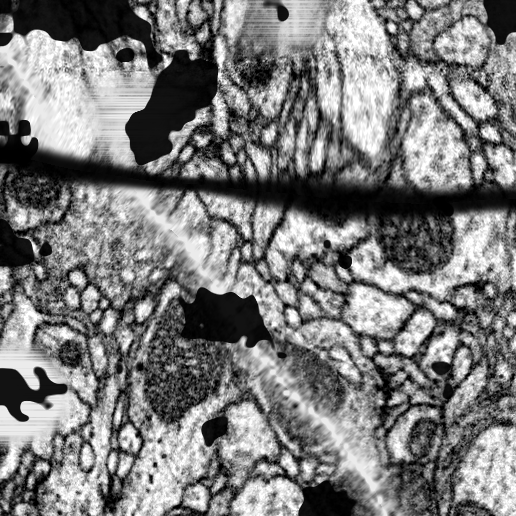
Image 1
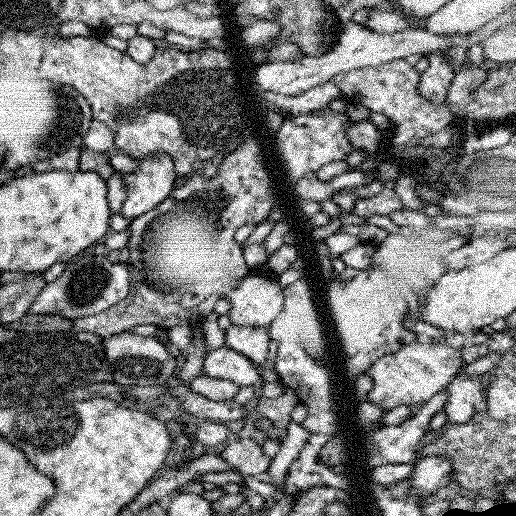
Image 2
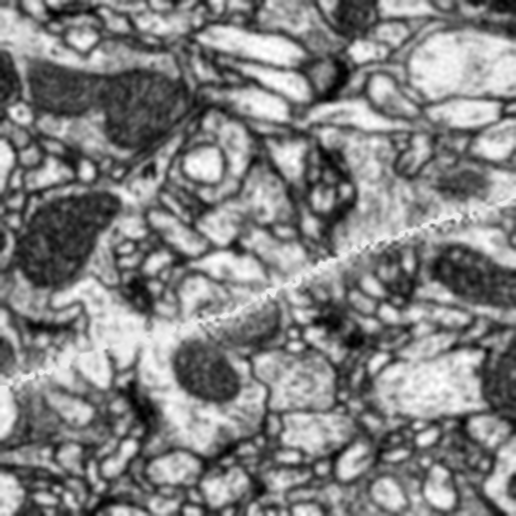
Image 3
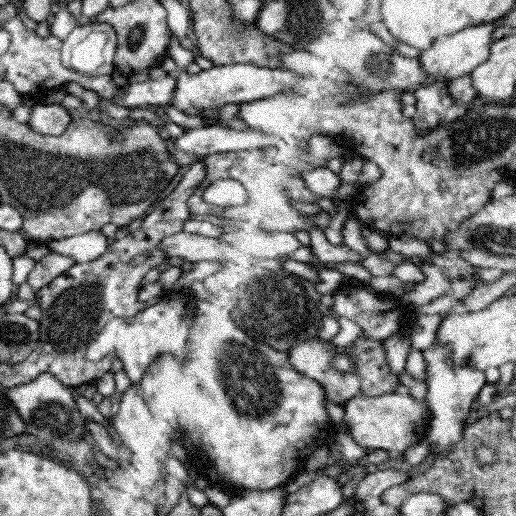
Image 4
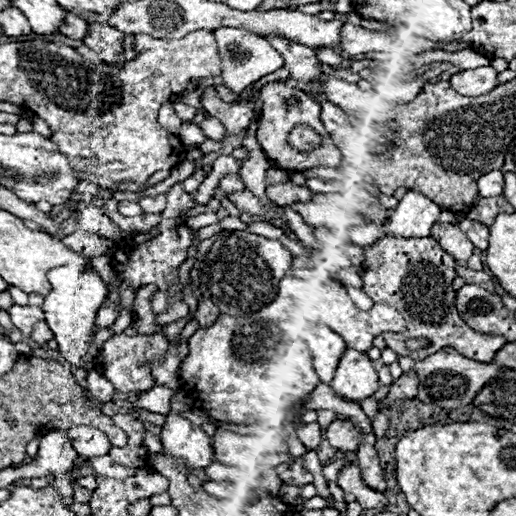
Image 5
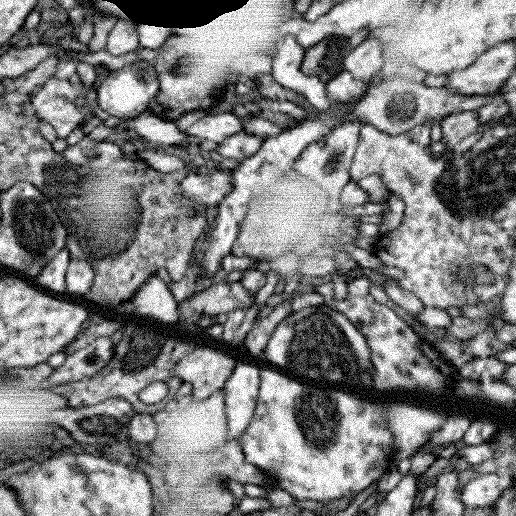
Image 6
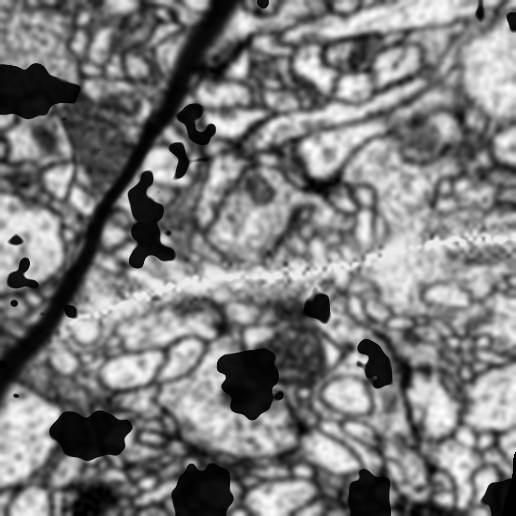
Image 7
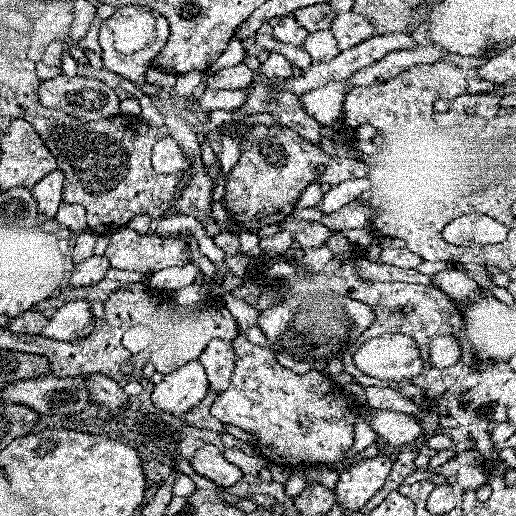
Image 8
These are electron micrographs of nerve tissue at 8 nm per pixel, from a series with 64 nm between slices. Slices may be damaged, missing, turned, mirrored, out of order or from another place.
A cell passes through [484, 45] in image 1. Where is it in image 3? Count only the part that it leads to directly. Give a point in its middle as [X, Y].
[388, 495]

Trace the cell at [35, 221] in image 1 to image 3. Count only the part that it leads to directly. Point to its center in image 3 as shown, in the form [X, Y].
[348, 9]

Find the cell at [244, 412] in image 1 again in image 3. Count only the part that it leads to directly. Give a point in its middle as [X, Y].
[54, 172]

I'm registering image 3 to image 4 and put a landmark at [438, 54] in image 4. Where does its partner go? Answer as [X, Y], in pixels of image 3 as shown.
[452, 109]

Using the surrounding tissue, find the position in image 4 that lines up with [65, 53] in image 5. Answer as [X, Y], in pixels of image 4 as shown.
[477, 113]

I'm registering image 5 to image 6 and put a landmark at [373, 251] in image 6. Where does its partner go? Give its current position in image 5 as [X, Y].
[184, 155]

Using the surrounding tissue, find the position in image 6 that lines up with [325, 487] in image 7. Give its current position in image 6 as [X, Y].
[428, 460]

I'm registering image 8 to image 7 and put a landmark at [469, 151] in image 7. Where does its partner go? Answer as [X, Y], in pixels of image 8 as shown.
[451, 83]

